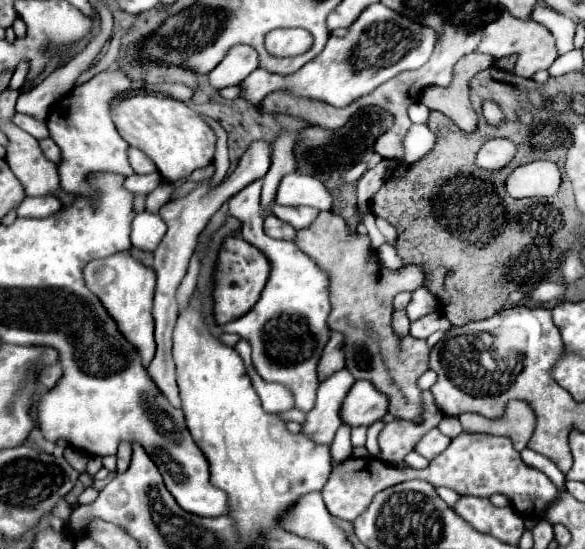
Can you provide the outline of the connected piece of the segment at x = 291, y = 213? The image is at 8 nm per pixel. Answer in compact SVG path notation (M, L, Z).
M272 204L272 206L270 206L270 212L272 212L276 218L280 218L282 222L292 224L294 228L304 228L306 224L312 224L314 216L318 216L318 210L316 210L316 208L310 208L310 206L292 208L292 206Z

